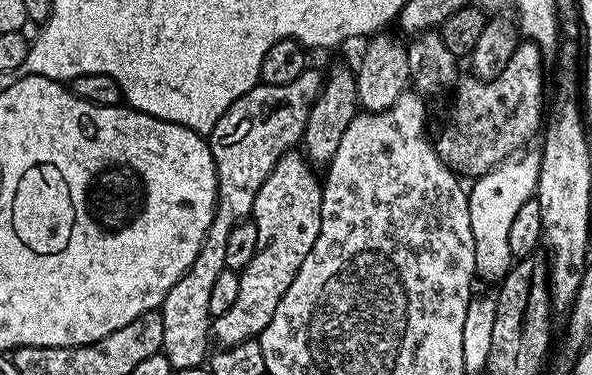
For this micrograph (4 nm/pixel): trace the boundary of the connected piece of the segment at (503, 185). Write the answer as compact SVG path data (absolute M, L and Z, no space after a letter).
M523 151L490 169L481 177L474 178L470 186L467 202L469 203L469 223L473 227L475 243L475 272L480 278L487 277L491 269L502 270L505 258L505 242L509 227L521 208L521 203L532 200L539 178L539 153Z

